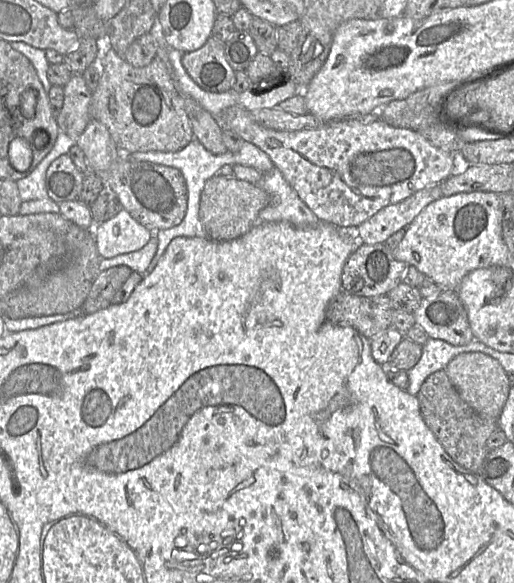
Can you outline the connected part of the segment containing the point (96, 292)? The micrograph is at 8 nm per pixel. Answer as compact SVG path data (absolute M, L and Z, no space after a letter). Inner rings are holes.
M125 265L114 266L100 272L81 307L80 313L92 314L110 306L112 298L132 272L132 269Z

